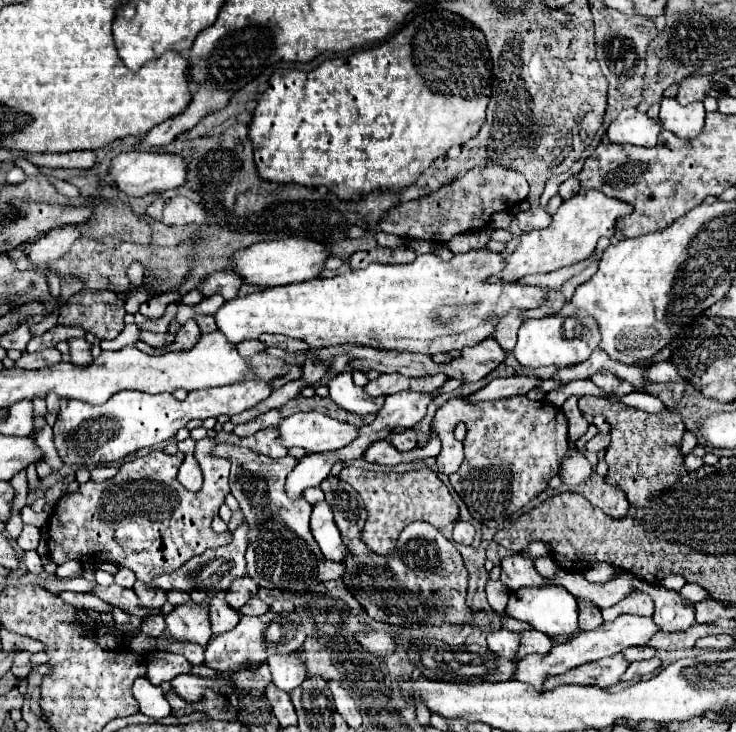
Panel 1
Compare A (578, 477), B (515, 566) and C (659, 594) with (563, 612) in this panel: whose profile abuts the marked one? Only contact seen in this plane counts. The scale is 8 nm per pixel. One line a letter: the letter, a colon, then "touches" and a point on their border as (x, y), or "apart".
A: apart
B: touches (532, 586)
C: apart

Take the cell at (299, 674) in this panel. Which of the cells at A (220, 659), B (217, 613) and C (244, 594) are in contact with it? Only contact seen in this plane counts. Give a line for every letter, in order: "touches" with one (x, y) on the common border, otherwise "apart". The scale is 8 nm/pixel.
A: touches (279, 653)
B: apart
C: apart

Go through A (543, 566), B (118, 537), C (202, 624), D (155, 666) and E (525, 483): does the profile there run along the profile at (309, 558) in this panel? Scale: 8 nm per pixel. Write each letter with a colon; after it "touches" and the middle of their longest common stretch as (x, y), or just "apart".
A: apart
B: touches (264, 453)
C: apart
D: apart
E: apart

